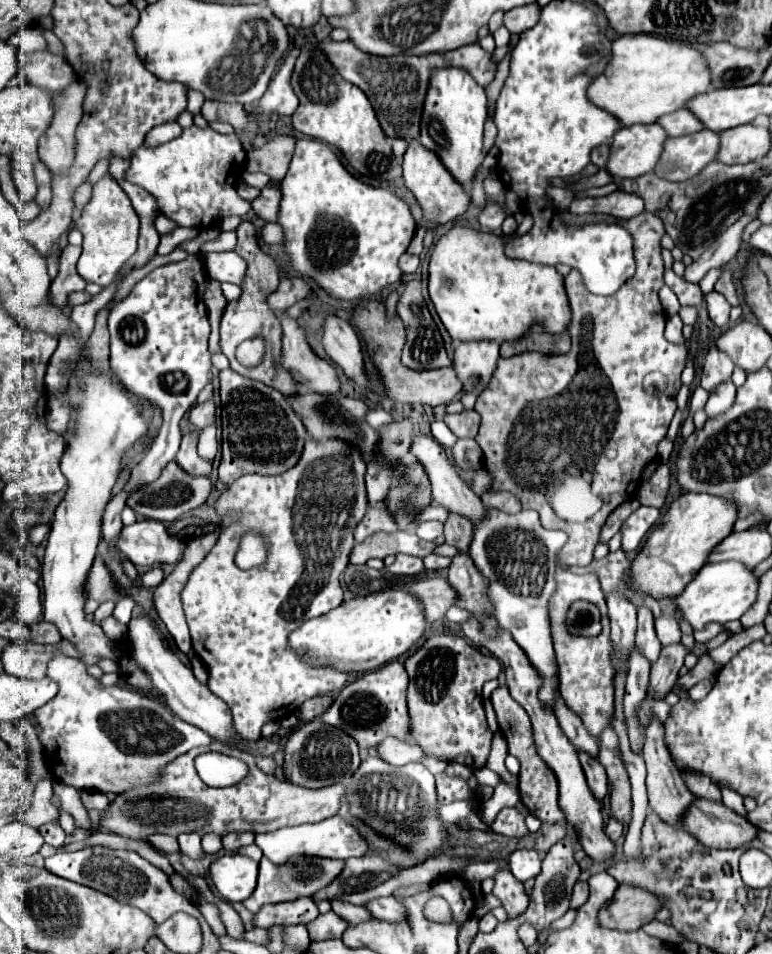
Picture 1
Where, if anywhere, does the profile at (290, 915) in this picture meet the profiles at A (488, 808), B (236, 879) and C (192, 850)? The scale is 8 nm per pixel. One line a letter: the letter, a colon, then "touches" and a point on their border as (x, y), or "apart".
A: apart
B: apart
C: apart

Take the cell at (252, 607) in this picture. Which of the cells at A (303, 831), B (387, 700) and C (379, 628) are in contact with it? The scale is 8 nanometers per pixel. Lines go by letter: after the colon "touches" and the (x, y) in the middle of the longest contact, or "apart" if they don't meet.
A: apart
B: touches (343, 687)
C: touches (311, 618)

